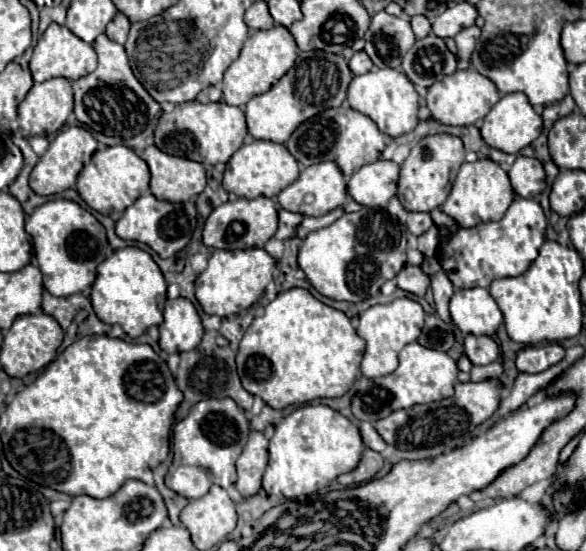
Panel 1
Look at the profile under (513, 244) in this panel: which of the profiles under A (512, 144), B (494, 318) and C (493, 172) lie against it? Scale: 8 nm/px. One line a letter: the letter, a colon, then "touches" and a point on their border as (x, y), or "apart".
A: apart
B: touches (472, 287)
C: touches (490, 221)

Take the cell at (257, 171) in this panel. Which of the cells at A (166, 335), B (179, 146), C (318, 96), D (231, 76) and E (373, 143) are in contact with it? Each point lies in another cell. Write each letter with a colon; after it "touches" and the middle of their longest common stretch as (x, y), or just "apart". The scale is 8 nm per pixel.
A: apart
B: touches (233, 154)
C: touches (272, 141)
D: apart
E: touches (292, 156)

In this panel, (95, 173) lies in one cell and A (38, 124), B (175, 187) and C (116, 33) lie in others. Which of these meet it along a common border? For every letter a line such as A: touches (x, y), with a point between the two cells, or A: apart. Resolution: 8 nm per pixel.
A: apart
B: touches (148, 170)
C: apart

